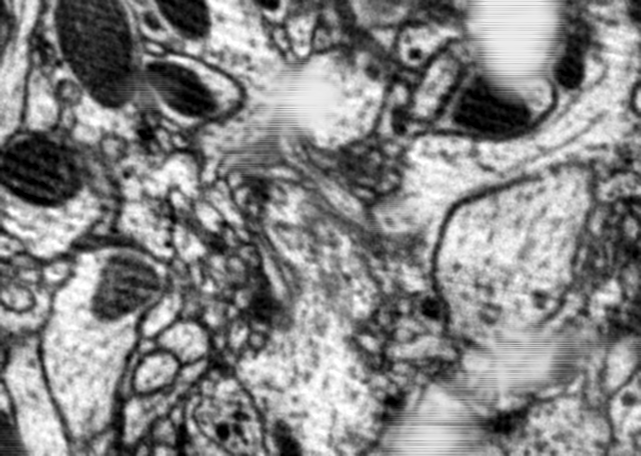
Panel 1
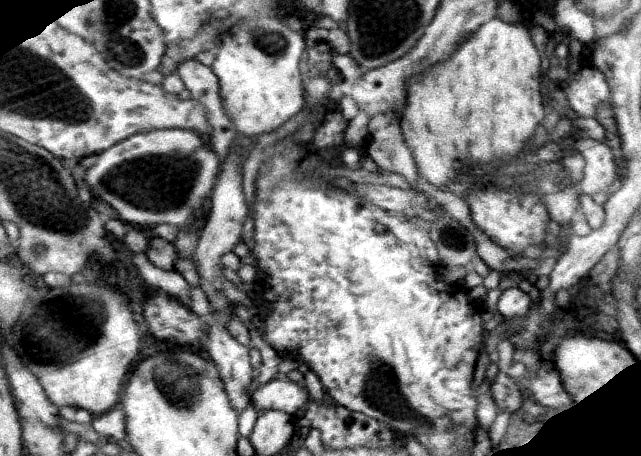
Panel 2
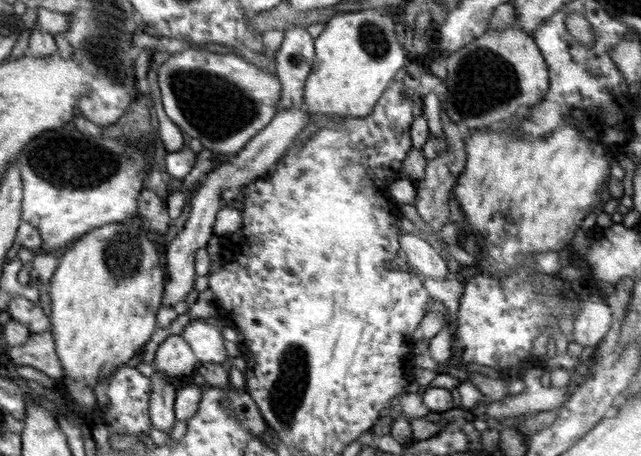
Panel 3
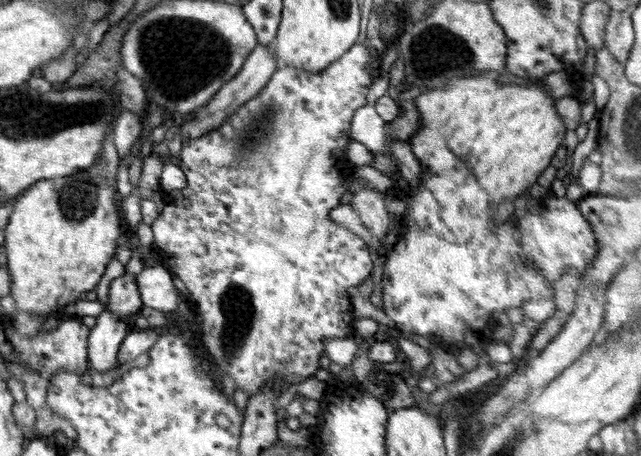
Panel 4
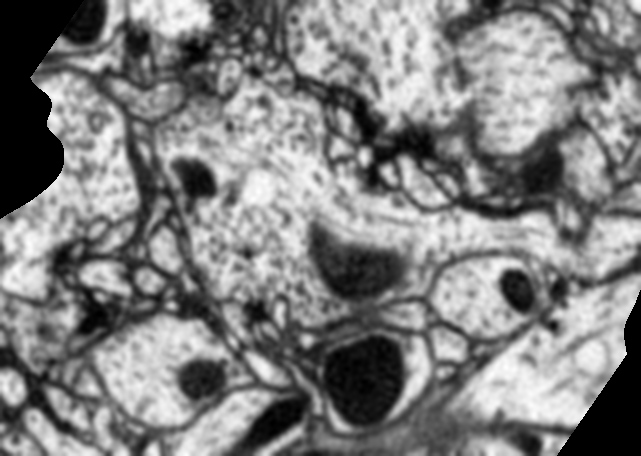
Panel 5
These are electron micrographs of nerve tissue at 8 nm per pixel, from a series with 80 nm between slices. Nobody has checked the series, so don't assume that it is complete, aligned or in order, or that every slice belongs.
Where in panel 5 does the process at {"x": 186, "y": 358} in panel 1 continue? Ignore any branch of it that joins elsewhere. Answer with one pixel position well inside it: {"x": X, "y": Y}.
{"x": 162, "y": 246}

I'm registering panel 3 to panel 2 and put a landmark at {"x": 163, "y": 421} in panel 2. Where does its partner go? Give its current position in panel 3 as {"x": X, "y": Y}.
{"x": 86, "y": 293}

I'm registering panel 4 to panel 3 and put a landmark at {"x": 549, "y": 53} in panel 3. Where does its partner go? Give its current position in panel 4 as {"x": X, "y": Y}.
{"x": 507, "y": 29}

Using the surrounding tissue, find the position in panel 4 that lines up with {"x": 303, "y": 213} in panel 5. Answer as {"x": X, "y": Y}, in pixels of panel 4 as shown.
{"x": 269, "y": 209}

